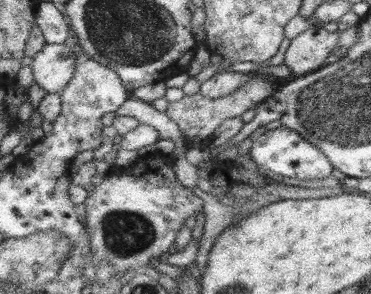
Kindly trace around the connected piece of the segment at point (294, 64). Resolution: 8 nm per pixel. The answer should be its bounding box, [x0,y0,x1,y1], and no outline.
[284,25,338,77]

